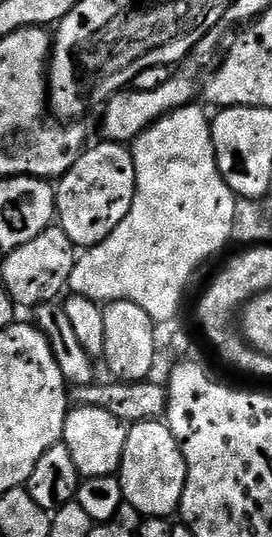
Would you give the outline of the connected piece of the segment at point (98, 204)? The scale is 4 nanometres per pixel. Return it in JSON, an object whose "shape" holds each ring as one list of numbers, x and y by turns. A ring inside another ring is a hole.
{"shape":[[104,139,101,142,85,148,78,163,74,163,55,186,58,227,81,250,90,249,111,235,114,227,126,219,136,194,131,148,118,141]]}

